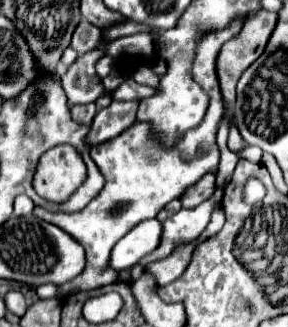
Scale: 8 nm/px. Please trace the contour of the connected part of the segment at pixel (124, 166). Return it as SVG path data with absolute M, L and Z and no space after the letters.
M233 21L233 25L229 29L209 33L209 37L201 39L199 49L197 49L197 57L193 61L193 79L209 93L211 103L209 103L205 121L197 129L193 129L193 133L185 133L185 137L181 139L181 145L177 145L177 149L173 149L173 153L161 153L161 149L153 149L153 145L149 145L149 141L145 141L145 133L149 133L149 129L145 129L145 125L141 125L141 123L135 123L125 133L121 133L121 137L115 137L113 141L105 141L101 145L91 147L91 157L97 163L97 167L101 169L101 173L105 175L107 183L101 189L101 193L85 209L81 209L77 213L51 213L41 206L35 206L35 217L67 231L71 237L75 237L83 245L83 249L87 253L87 267L81 273L81 277L75 277L73 281L59 287L59 291L63 295L115 283L117 273L107 267L113 245L121 237L125 237L129 233L129 229L133 229L133 225L137 225L145 219L153 219L169 201L179 199L203 175L217 173L219 147L217 147L215 137L217 137L217 125L219 125L223 111L225 111L225 103L223 103L215 63L217 63L217 55L219 55L223 43L229 41L231 37L235 37L241 31L239 29L241 25L243 25L243 21Z

